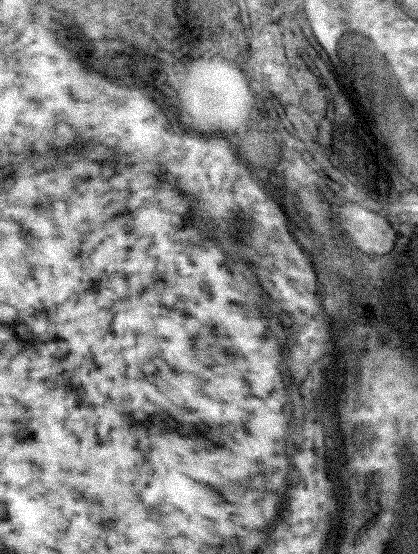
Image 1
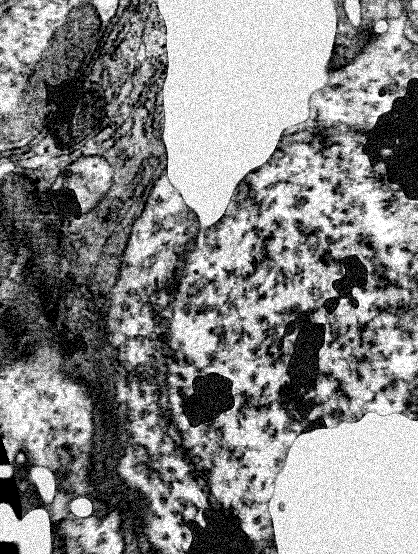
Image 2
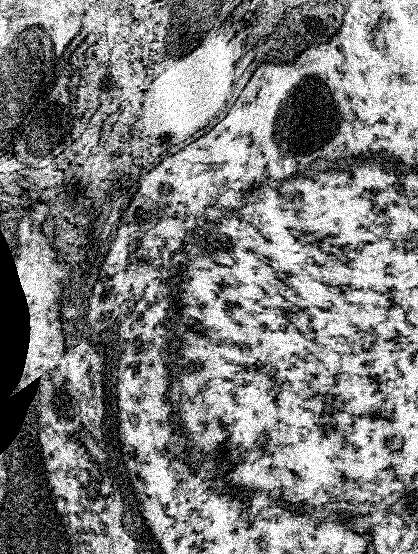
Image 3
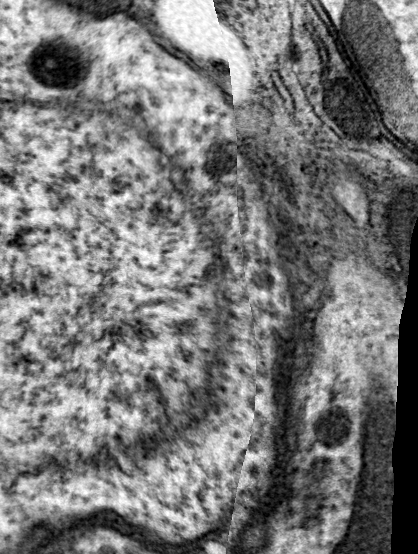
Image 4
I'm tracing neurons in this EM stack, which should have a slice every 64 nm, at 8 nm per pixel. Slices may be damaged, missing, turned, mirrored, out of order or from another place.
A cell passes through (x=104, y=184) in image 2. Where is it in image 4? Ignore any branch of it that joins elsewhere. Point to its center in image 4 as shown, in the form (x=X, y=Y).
(x=348, y=194)

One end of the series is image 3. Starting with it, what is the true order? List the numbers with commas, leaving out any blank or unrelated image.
3, 4, 1, 2

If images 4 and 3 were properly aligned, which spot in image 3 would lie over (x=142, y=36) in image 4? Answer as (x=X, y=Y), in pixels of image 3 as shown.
(x=235, y=108)

